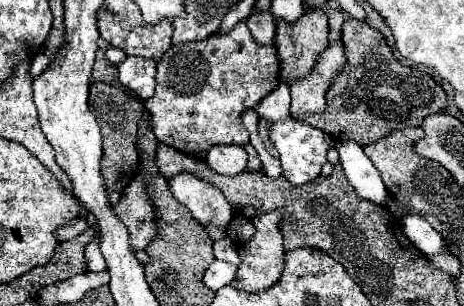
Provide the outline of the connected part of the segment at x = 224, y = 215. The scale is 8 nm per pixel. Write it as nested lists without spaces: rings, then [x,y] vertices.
[[[187,170],[171,176],[167,184],[171,194],[193,214],[199,224],[205,226],[215,222],[227,230],[229,222],[233,220],[233,210],[217,186]]]

